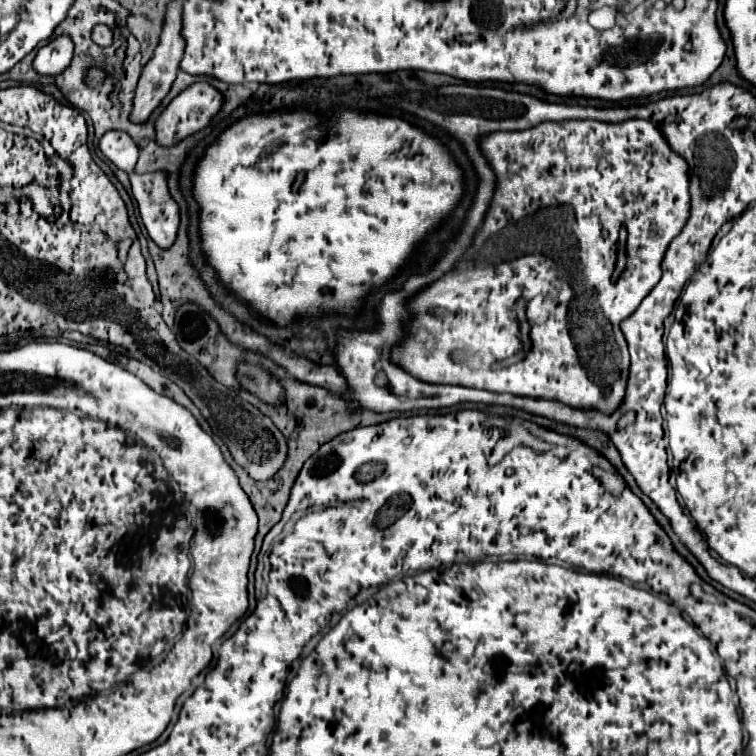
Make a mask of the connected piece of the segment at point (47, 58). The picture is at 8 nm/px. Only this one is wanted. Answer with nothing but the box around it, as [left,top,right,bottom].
[34,36,74,74]

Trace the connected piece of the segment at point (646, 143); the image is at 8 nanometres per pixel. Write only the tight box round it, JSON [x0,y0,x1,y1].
[392,118,690,416]

